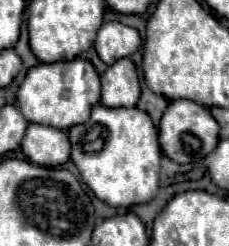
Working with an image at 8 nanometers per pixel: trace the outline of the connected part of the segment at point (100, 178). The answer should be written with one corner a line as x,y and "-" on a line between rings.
97,104
85,124
69,128
69,140
71,160
77,166
81,180
101,202
113,208
129,208
151,202
157,196
161,148
157,130
147,112
139,108
107,108

